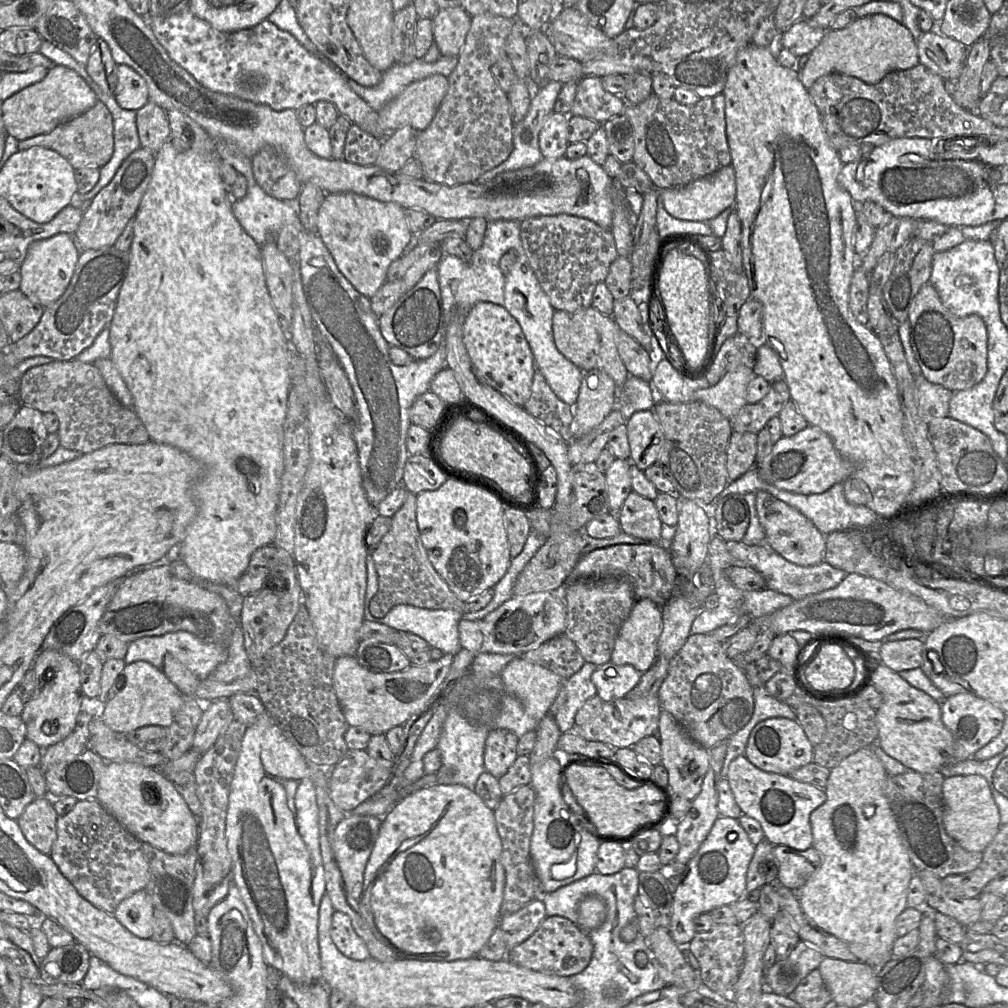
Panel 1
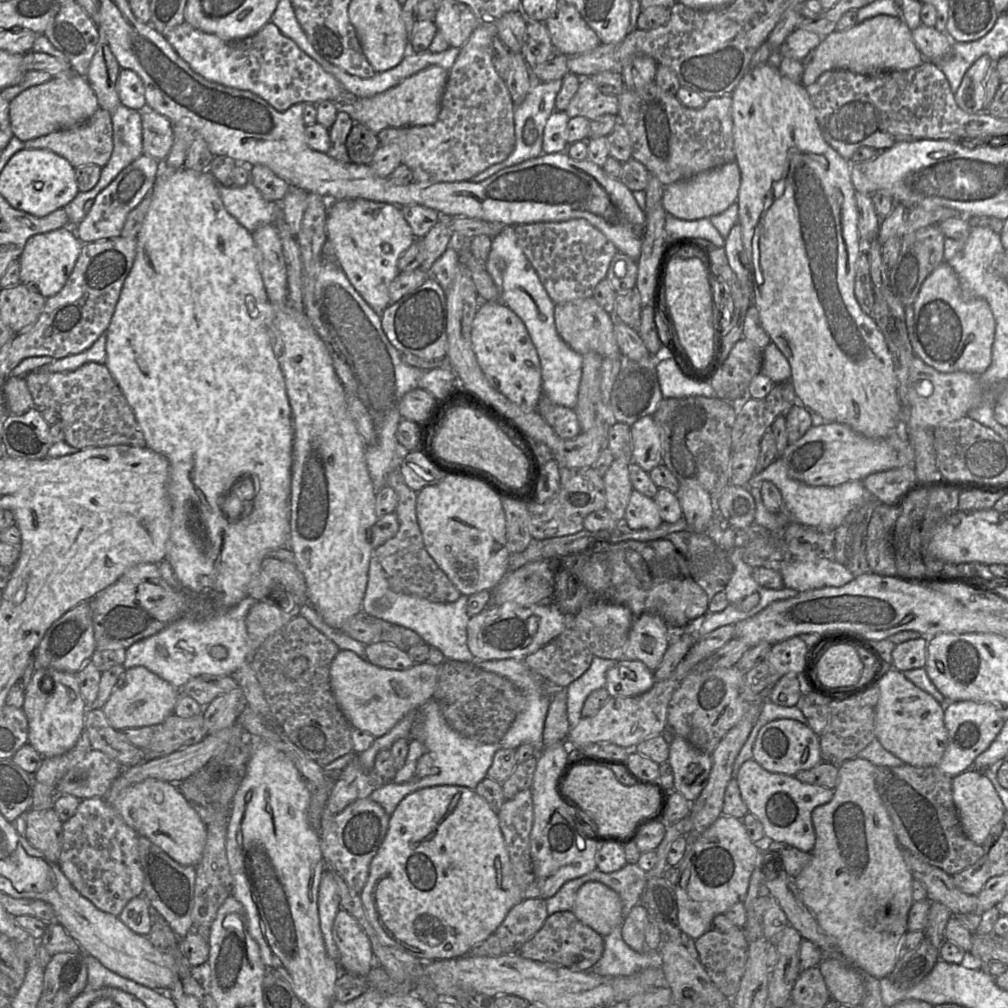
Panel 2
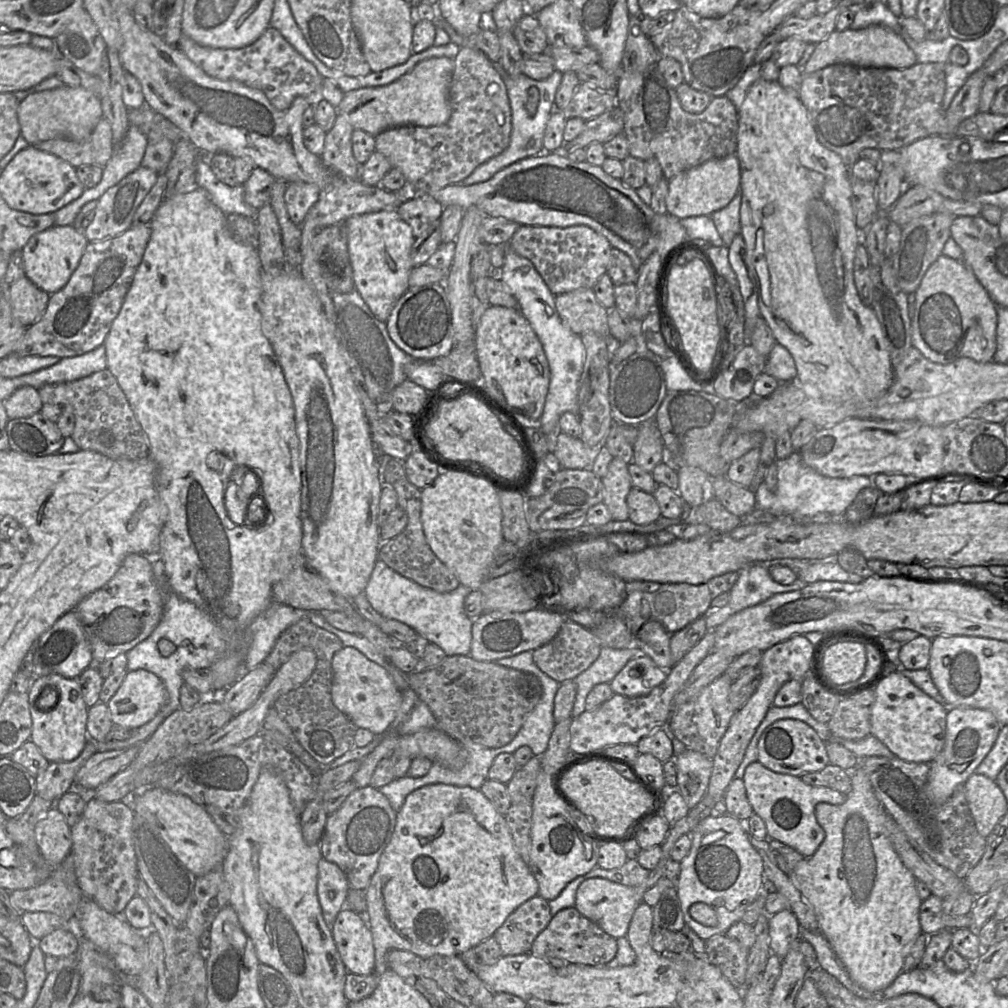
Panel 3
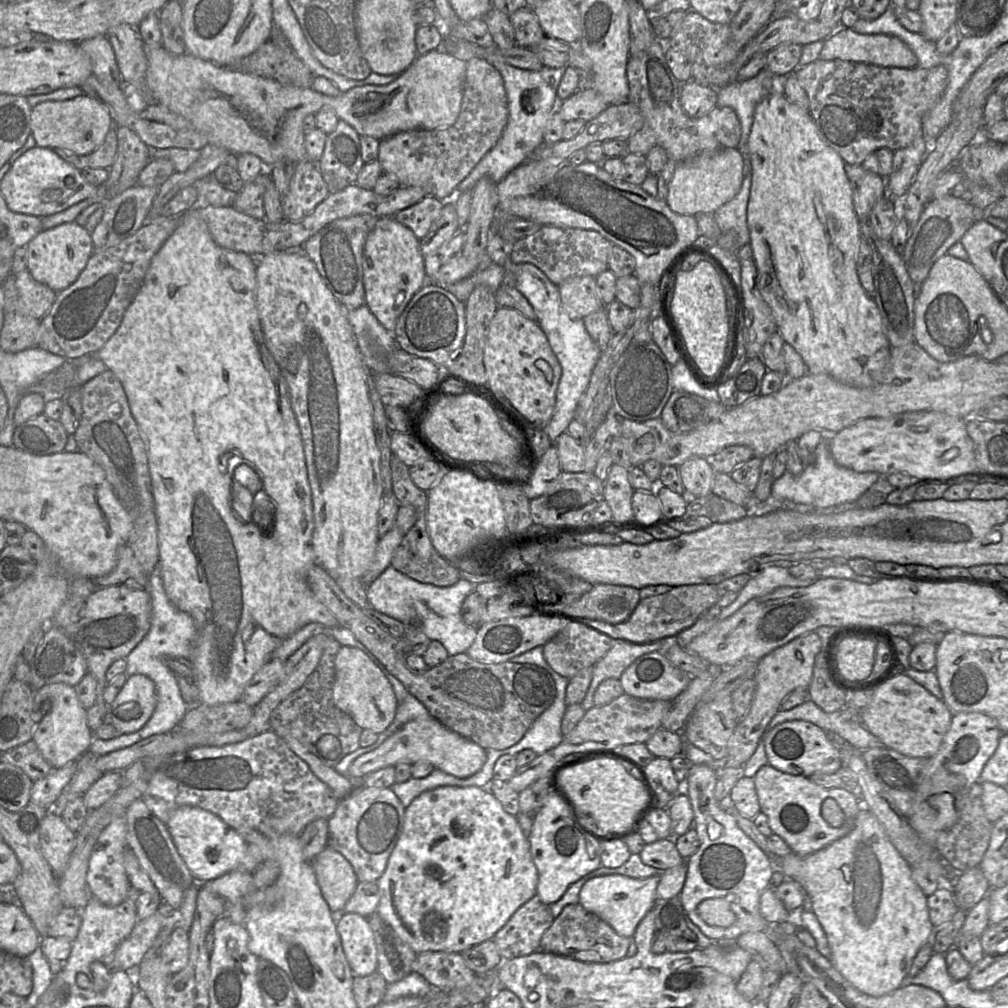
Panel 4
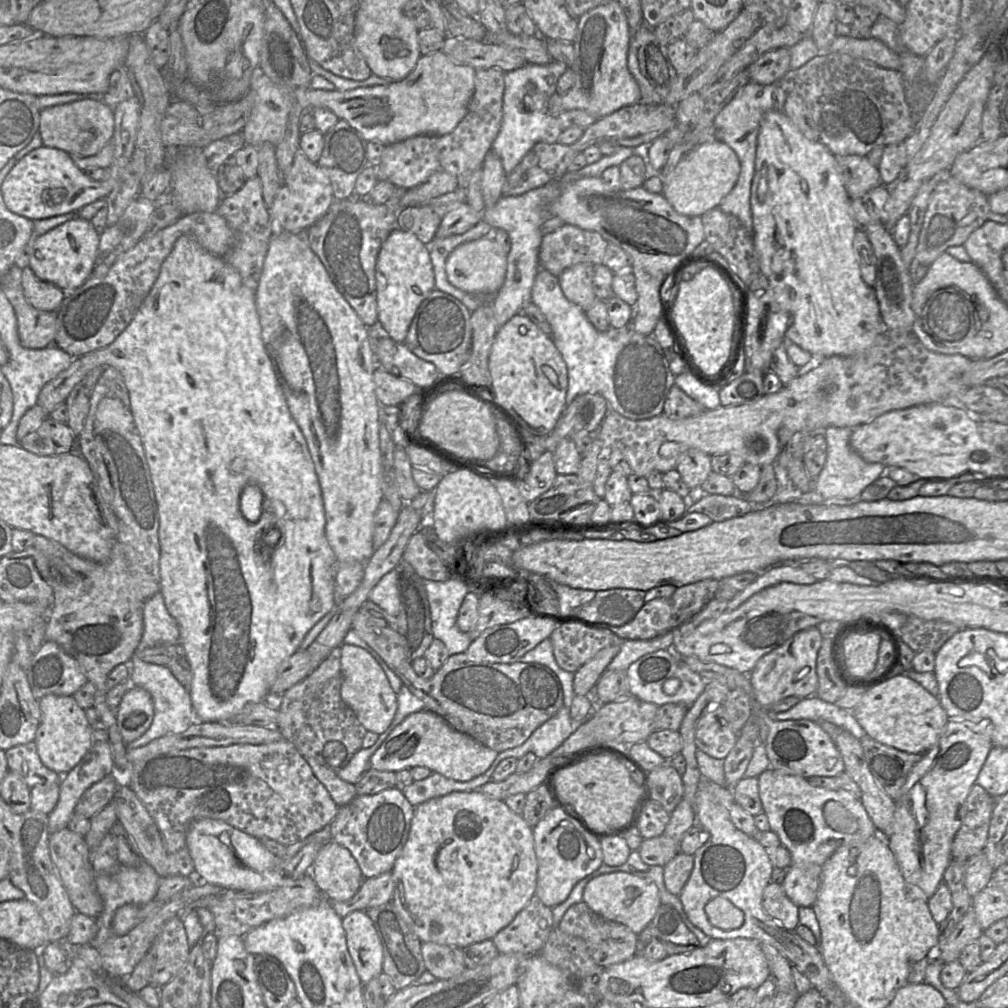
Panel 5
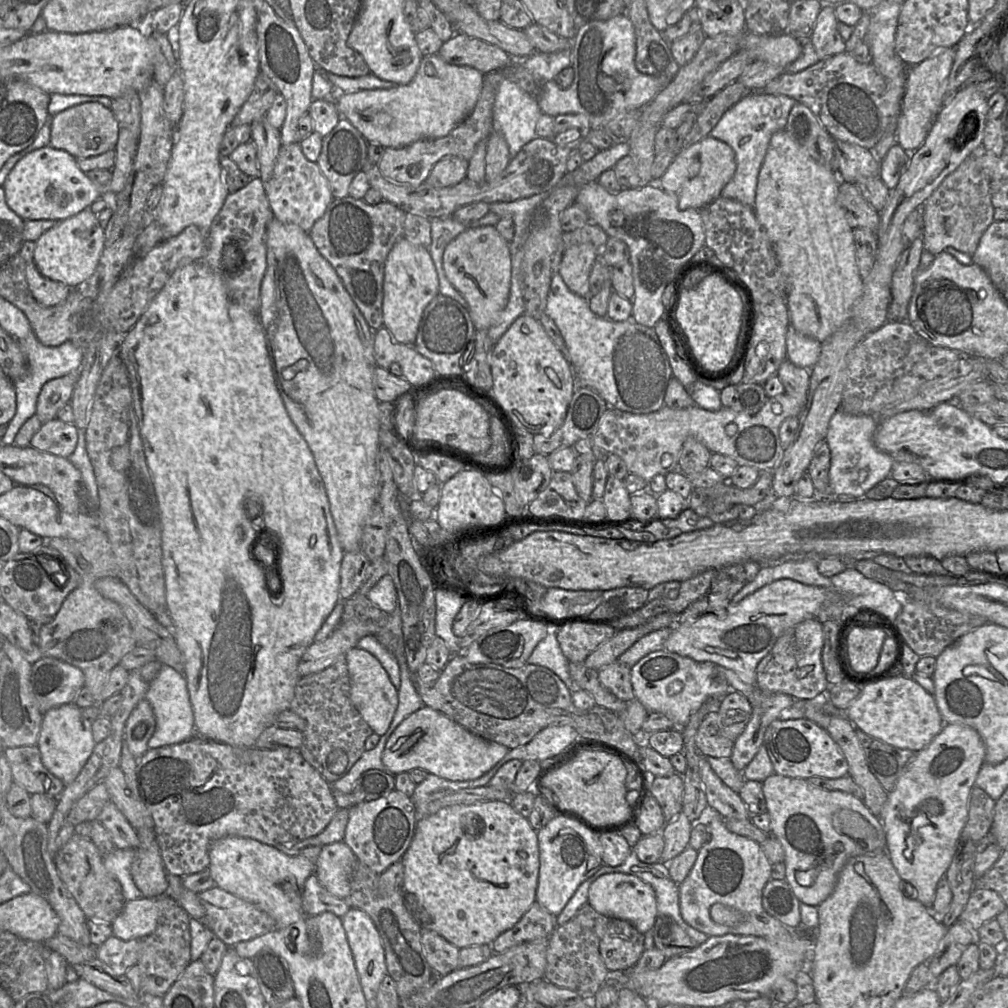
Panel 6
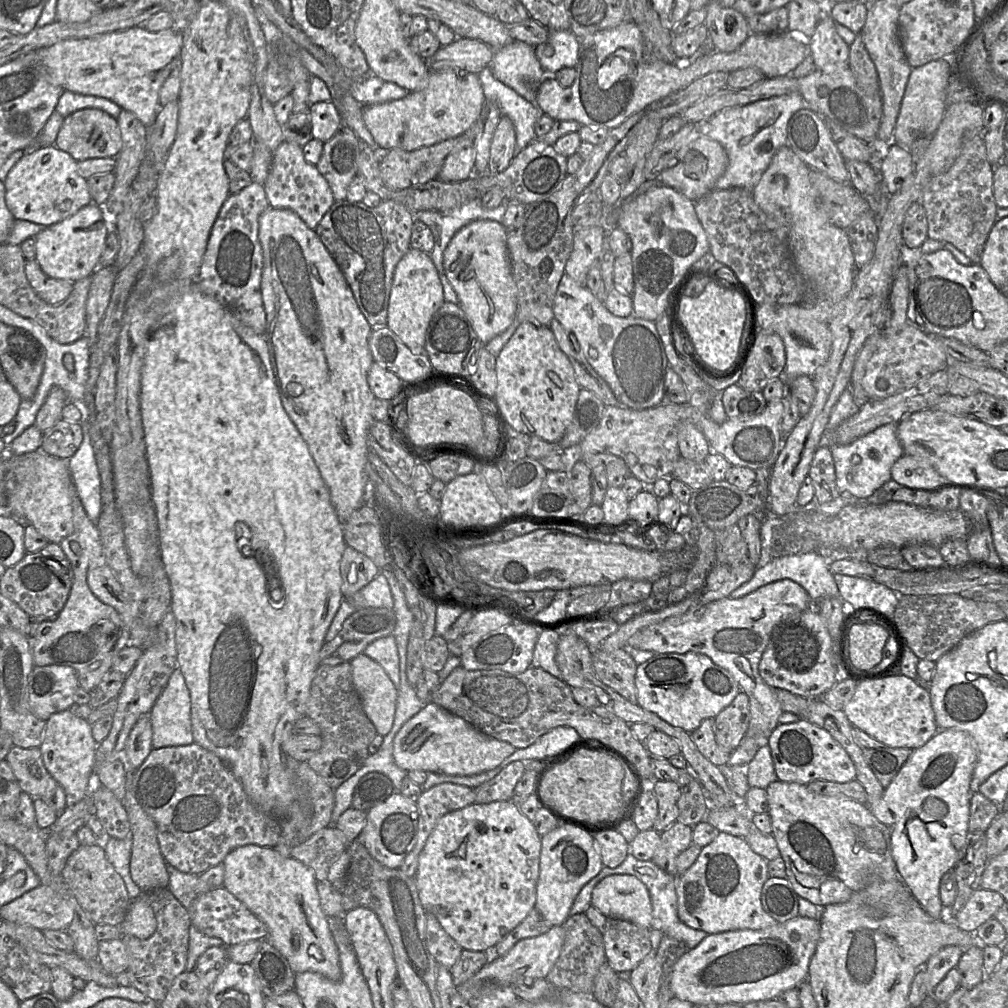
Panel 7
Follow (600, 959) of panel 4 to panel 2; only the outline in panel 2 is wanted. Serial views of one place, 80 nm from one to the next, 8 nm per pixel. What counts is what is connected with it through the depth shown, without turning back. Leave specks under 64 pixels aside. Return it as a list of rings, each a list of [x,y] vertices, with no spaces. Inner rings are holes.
[[[560,911],[549,915],[540,930],[518,951],[526,959],[552,963],[571,971],[589,971],[601,958],[604,937],[581,923],[571,911]]]

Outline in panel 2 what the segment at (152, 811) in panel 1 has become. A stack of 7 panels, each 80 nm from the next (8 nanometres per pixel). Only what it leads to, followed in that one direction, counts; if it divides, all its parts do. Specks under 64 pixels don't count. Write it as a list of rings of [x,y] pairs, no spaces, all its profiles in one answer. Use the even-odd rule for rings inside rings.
[[[147,779],[123,789],[108,802],[138,835],[148,838],[179,864],[196,867],[200,862],[206,843],[207,825],[180,793],[176,784]]]

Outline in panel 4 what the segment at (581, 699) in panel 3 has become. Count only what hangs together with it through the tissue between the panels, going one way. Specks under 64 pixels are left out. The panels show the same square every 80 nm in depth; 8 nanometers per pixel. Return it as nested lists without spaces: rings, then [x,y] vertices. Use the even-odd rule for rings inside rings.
[[[614,640],[614,644],[594,666],[591,683],[580,704],[585,711],[594,707],[593,696],[599,684],[607,679],[620,679],[623,672],[639,657],[659,651],[661,641],[635,644],[625,640]]]

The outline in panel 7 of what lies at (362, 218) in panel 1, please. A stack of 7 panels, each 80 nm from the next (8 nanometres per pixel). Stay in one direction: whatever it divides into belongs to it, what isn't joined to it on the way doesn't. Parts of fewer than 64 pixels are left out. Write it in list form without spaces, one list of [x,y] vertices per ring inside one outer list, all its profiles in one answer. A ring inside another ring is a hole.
[[[410,249],[397,264],[390,292],[387,327],[414,353],[426,354],[428,325],[435,312],[445,302],[443,286],[431,255]]]

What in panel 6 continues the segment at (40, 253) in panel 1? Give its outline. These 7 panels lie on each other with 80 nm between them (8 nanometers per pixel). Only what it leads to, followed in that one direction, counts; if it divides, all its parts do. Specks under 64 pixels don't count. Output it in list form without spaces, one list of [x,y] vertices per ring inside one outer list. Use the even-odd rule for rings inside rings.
[[[89,206],[44,232],[35,242],[33,261],[43,276],[63,283],[72,289],[82,288],[94,273],[104,248],[105,229],[100,226],[97,215],[90,210]]]

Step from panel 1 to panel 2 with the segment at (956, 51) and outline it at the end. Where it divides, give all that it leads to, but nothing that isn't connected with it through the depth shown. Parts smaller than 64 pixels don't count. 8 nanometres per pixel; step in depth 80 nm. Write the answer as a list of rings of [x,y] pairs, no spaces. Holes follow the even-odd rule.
[[[920,24],[911,31],[913,41],[926,61],[942,61],[950,57],[951,39],[935,27]]]

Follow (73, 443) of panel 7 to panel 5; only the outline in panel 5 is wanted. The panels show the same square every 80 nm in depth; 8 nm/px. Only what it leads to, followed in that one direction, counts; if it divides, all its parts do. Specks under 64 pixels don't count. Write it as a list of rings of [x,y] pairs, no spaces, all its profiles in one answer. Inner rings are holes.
[[[48,416],[37,430],[27,434],[18,444],[33,454],[51,456],[70,452],[75,437],[66,423]]]

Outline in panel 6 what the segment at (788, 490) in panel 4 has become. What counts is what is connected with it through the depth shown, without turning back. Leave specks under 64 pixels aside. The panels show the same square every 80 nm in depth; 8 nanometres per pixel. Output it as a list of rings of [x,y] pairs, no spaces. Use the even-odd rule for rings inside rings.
[[[840,409],[832,416],[825,438],[831,452],[829,485],[832,496],[864,497],[868,490],[891,475],[894,459],[874,443],[878,422],[875,416],[851,415]]]

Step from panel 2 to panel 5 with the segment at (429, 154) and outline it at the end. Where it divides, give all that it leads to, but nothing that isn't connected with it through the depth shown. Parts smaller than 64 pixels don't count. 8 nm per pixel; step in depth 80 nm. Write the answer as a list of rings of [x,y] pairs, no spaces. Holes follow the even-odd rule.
[[[498,68],[476,70],[475,90],[468,111],[449,134],[419,135],[384,147],[378,167],[380,178],[391,182],[400,190],[414,188],[432,174],[444,171],[455,175],[459,186],[481,168],[502,123],[504,71]]]

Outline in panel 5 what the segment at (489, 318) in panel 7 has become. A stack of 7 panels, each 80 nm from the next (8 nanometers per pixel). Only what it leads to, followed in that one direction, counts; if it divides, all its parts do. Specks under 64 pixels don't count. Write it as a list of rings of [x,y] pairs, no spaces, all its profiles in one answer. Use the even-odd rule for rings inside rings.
[[[483,237],[455,248],[446,260],[448,281],[456,288],[474,295],[495,295],[502,287],[507,271],[507,254],[492,237]]]

